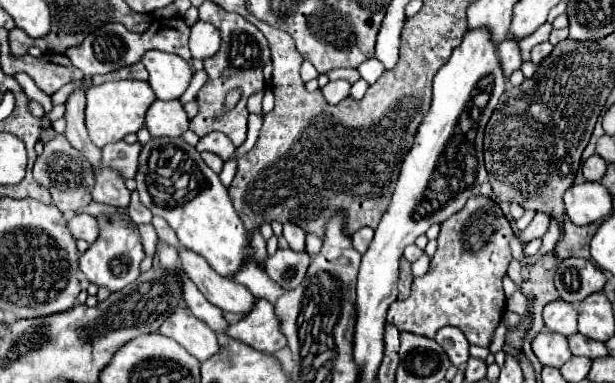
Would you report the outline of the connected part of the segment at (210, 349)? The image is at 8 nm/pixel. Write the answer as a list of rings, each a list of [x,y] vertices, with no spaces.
[[[177,309],[167,317],[167,321],[159,327],[159,333],[175,339],[187,353],[197,357],[199,361],[209,359],[217,353],[217,335],[191,311]]]

